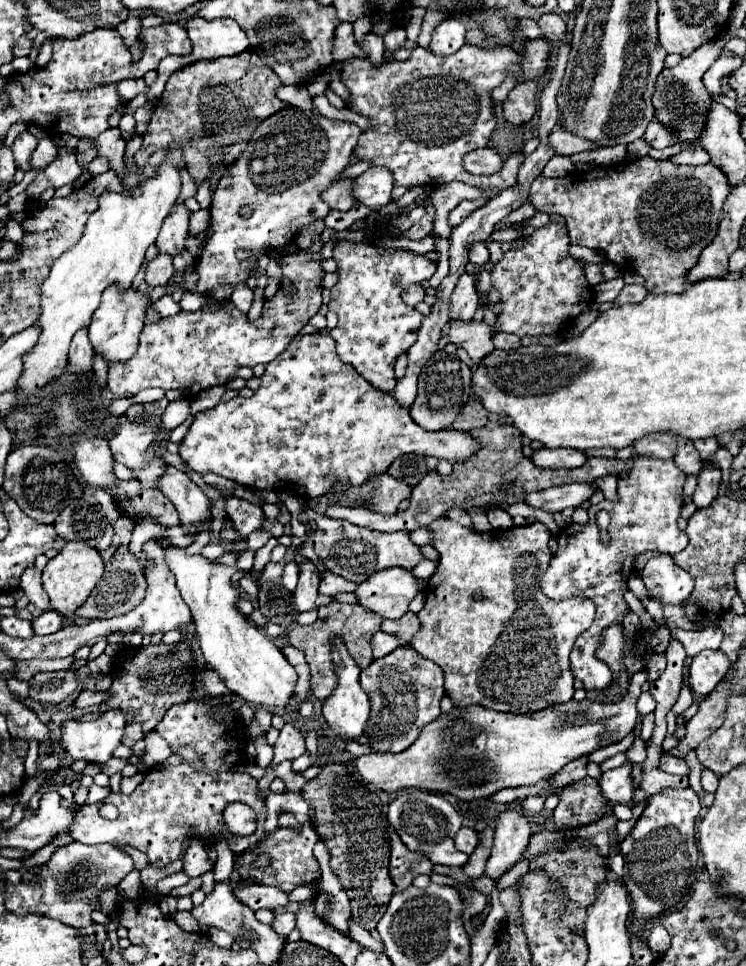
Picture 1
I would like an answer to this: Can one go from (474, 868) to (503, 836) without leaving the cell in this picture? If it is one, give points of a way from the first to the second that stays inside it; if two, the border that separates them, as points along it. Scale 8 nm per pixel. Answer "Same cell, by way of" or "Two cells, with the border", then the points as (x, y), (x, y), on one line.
Two cells, with the border (485, 874), (485, 867), (488, 863), (488, 860), (490, 859), (491, 849), (493, 846), (493, 826)

